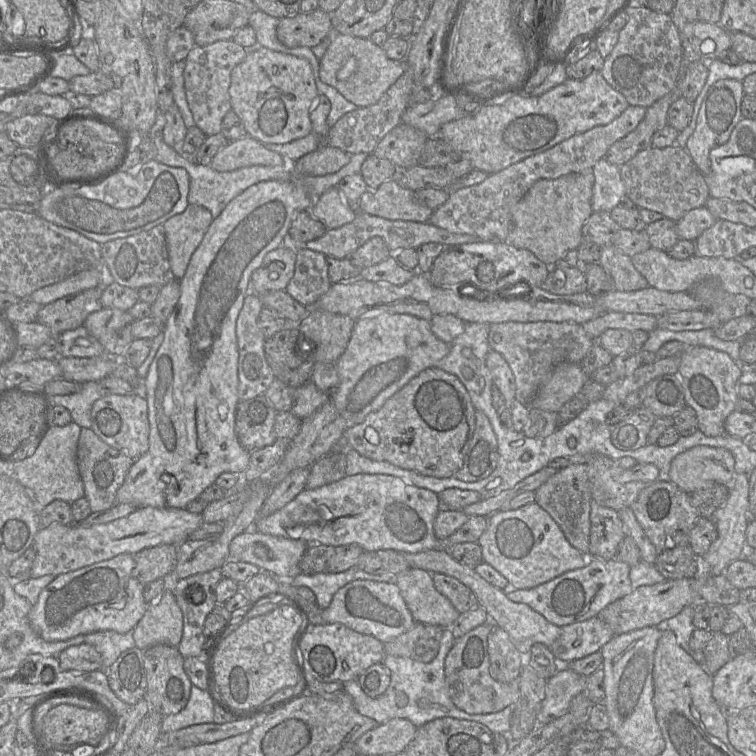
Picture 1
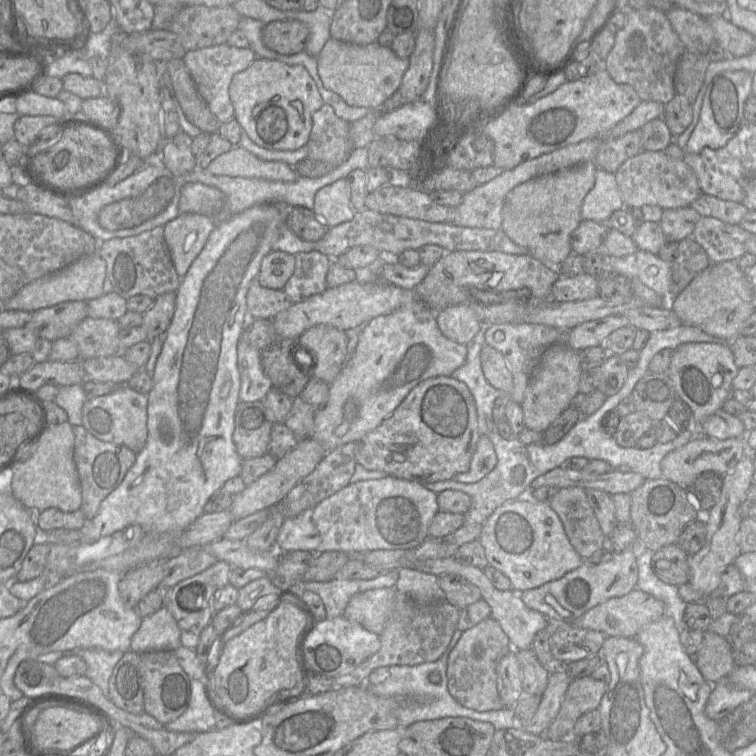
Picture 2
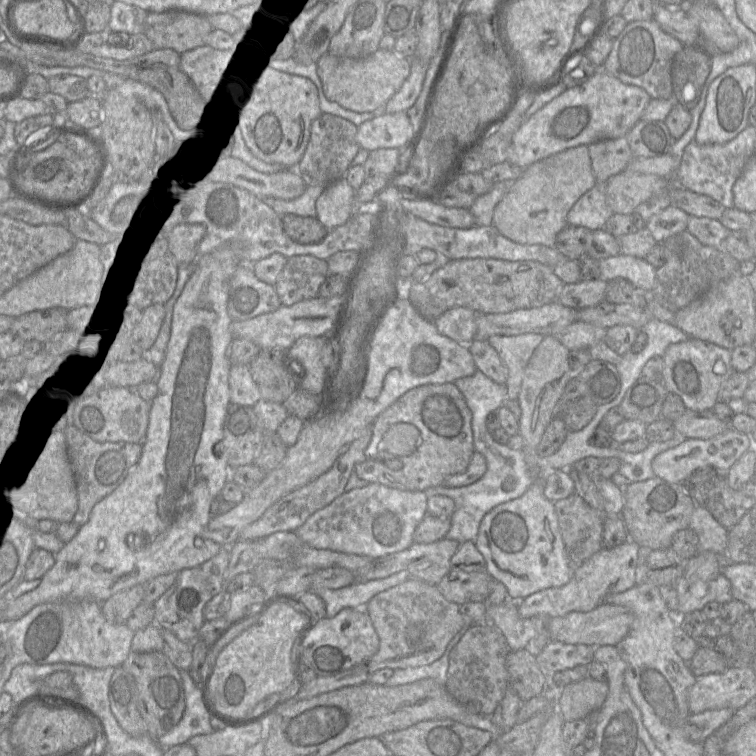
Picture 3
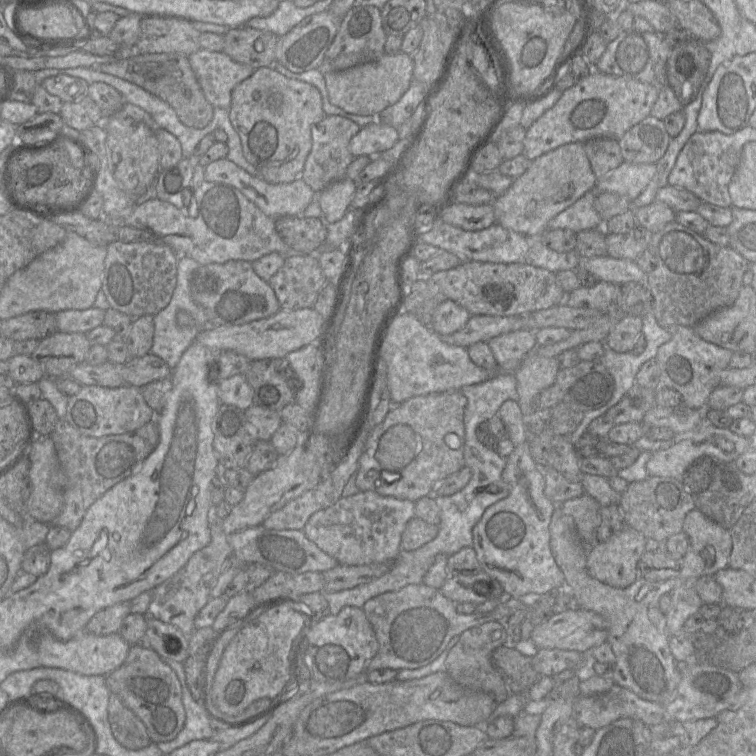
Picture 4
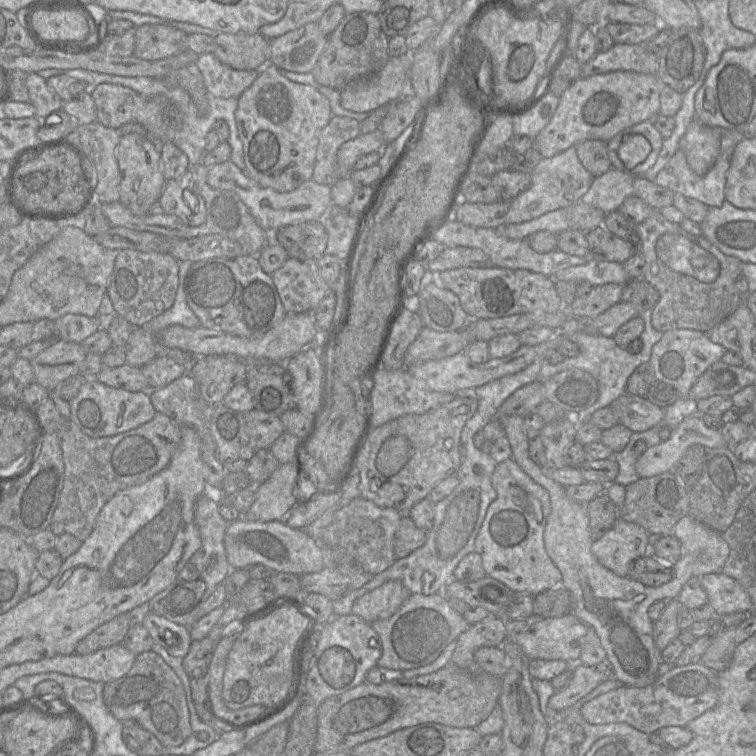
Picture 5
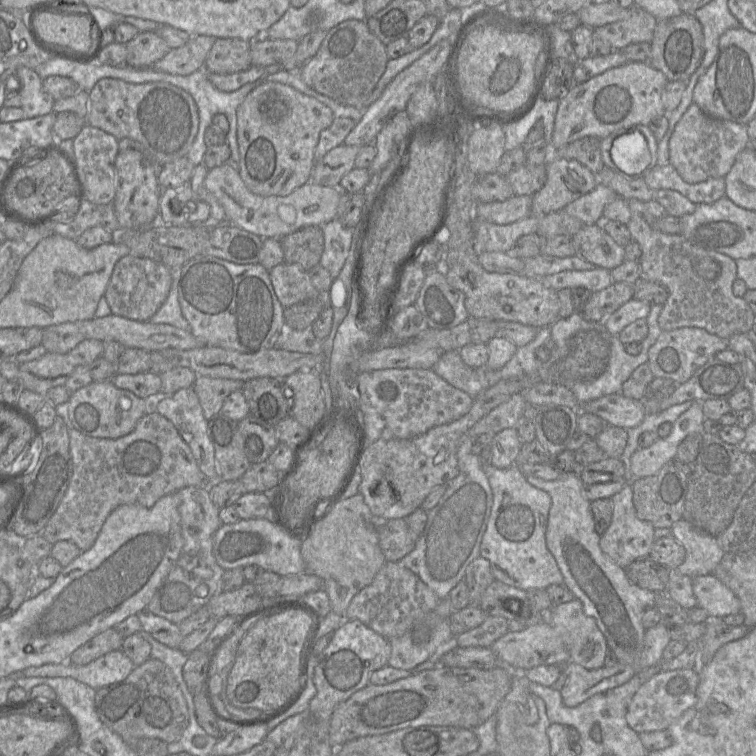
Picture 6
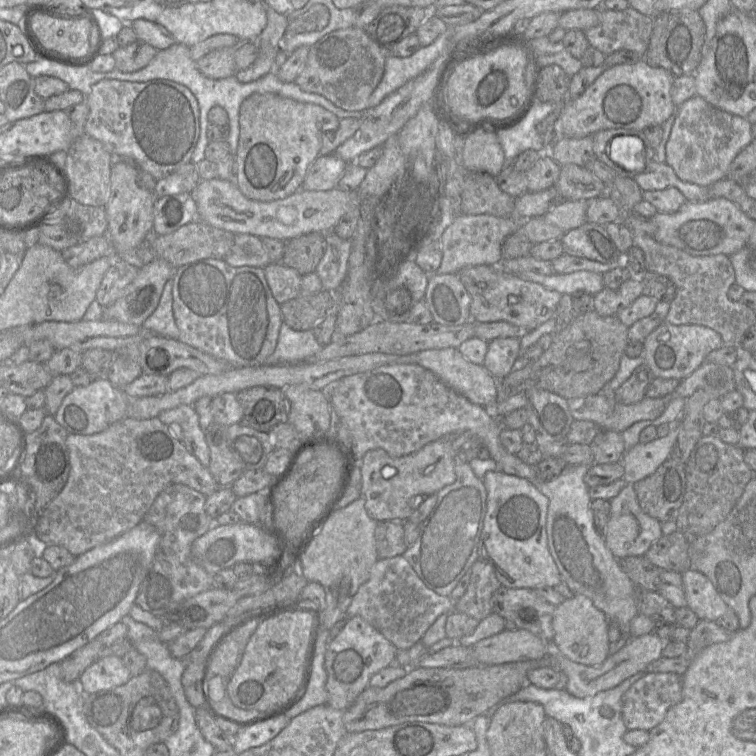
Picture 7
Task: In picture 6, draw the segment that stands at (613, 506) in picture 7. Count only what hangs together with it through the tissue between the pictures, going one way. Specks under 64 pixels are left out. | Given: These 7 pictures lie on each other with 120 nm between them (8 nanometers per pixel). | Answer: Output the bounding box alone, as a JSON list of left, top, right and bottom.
[599,483,655,568]

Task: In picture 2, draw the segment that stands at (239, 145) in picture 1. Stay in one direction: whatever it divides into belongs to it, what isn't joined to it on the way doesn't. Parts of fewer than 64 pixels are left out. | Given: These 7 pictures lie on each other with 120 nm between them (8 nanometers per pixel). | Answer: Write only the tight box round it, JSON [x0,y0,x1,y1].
[206,145,298,182]

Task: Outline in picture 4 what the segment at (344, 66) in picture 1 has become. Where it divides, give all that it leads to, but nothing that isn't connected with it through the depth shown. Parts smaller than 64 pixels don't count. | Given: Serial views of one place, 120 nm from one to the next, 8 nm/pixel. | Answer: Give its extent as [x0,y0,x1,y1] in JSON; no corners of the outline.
[324,52,412,116]

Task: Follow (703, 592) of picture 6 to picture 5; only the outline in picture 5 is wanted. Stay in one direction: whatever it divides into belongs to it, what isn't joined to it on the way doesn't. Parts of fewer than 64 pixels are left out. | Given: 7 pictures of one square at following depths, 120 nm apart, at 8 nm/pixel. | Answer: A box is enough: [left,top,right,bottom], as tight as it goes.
[700,572,752,617]

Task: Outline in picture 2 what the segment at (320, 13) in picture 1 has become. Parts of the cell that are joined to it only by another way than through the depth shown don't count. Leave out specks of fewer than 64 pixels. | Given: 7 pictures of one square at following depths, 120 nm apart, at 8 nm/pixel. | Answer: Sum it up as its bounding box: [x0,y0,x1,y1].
[262,20,309,55]

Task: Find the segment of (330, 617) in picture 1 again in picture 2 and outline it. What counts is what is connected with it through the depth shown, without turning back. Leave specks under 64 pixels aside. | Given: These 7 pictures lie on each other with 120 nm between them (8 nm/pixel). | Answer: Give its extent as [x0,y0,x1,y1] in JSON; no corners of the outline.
[343,588,395,635]

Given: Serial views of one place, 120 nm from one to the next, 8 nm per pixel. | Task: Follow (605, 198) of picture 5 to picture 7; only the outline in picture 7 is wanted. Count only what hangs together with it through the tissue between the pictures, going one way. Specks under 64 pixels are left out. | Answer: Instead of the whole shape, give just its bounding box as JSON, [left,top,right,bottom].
[543,200,588,232]

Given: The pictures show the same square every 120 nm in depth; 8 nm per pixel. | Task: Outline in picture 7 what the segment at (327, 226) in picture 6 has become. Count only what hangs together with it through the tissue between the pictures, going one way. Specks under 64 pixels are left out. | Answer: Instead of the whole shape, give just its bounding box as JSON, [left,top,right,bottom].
[316,230,351,292]

